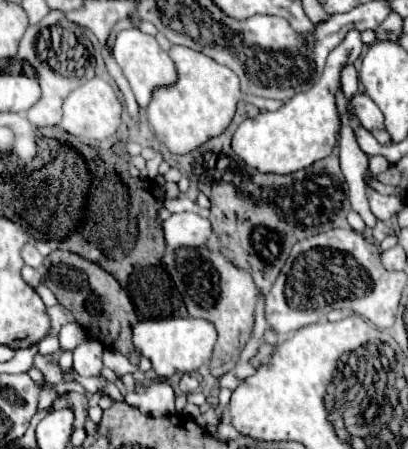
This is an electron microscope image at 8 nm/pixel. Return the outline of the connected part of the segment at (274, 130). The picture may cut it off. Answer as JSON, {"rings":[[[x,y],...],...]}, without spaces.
{"rings":[[[349,31],[339,47],[331,51],[327,57],[325,71],[321,79],[303,93],[293,95],[285,101],[277,111],[261,111],[257,117],[245,119],[233,135],[233,151],[253,169],[263,173],[293,173],[309,167],[311,163],[327,157],[341,129],[341,115],[337,109],[337,91],[339,91],[339,75],[345,65],[355,63],[361,55],[363,41],[359,31]]]}

